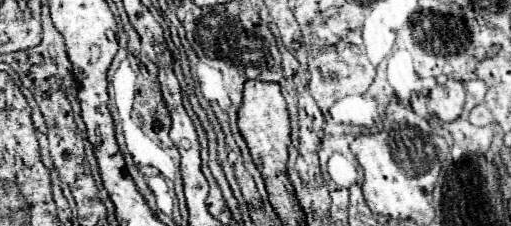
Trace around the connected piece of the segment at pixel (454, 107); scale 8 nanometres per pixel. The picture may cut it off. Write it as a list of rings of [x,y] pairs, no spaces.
[[[447,80],[445,84],[439,84],[429,94],[429,112],[437,114],[445,122],[453,122],[461,116],[465,102],[465,88],[457,80]]]

